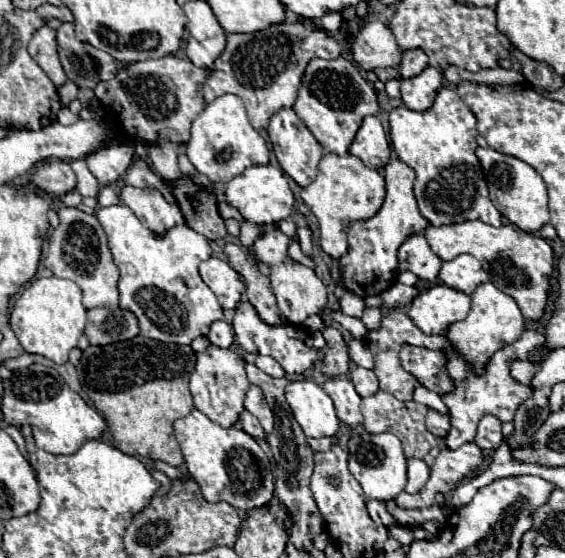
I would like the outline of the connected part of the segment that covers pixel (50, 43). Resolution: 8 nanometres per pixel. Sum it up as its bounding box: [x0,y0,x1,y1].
[29,26,67,88]

